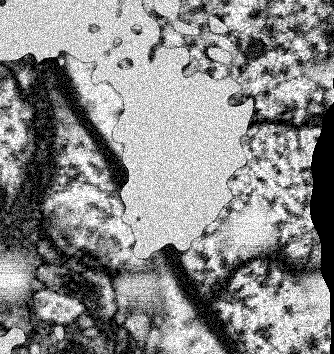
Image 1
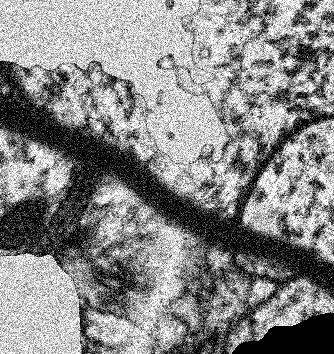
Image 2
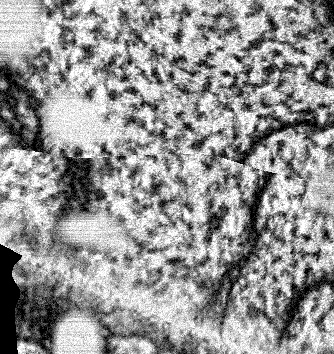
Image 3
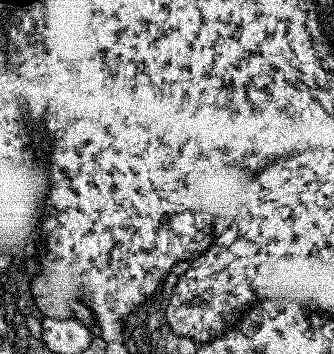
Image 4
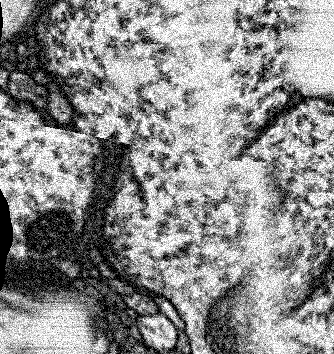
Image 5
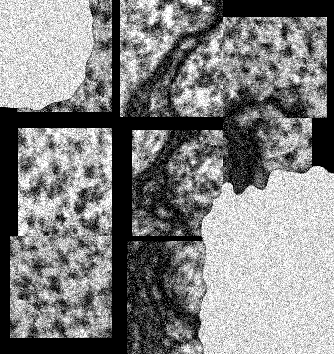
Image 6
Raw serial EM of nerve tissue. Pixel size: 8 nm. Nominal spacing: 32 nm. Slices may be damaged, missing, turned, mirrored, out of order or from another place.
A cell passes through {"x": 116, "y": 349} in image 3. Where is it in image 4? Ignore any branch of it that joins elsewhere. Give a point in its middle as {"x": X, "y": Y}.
{"x": 69, "y": 339}

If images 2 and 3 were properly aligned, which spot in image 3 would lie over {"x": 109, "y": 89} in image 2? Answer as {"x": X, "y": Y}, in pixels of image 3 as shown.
{"x": 86, "y": 64}

